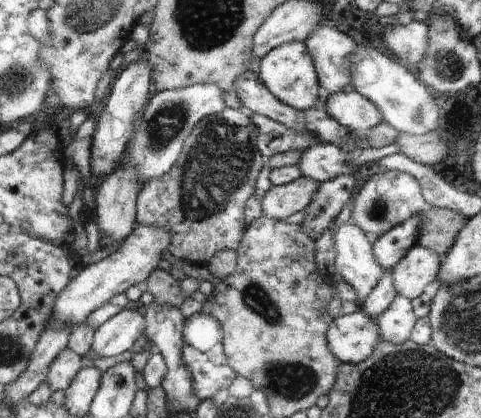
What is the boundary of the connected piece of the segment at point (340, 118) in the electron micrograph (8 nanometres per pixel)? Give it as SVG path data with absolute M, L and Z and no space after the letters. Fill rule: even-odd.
M351 89L324 97L325 113L355 135L363 136L364 132L381 122L379 109Z

